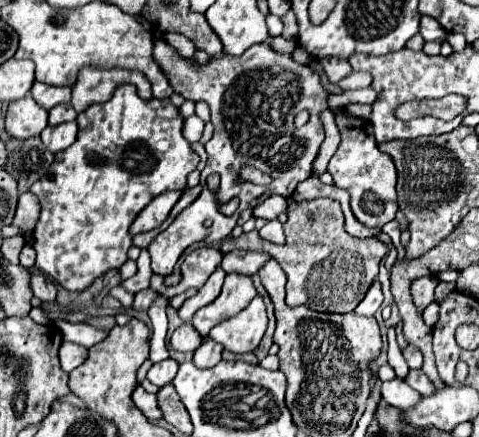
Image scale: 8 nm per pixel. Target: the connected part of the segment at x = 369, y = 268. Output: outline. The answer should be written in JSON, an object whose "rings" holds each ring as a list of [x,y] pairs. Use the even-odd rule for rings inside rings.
{"rings":[[[289,198],[289,212],[285,222],[285,244],[277,246],[265,242],[257,230],[243,232],[239,238],[227,238],[221,242],[221,252],[231,252],[237,248],[245,250],[265,250],[269,252],[287,274],[287,304],[305,304],[319,312],[353,312],[355,306],[365,298],[367,290],[379,276],[379,262],[387,254],[387,246],[377,238],[355,238],[345,232],[345,218],[339,202],[329,198],[319,198],[311,202],[295,202]],[[313,214],[315,220],[307,220]]]}

